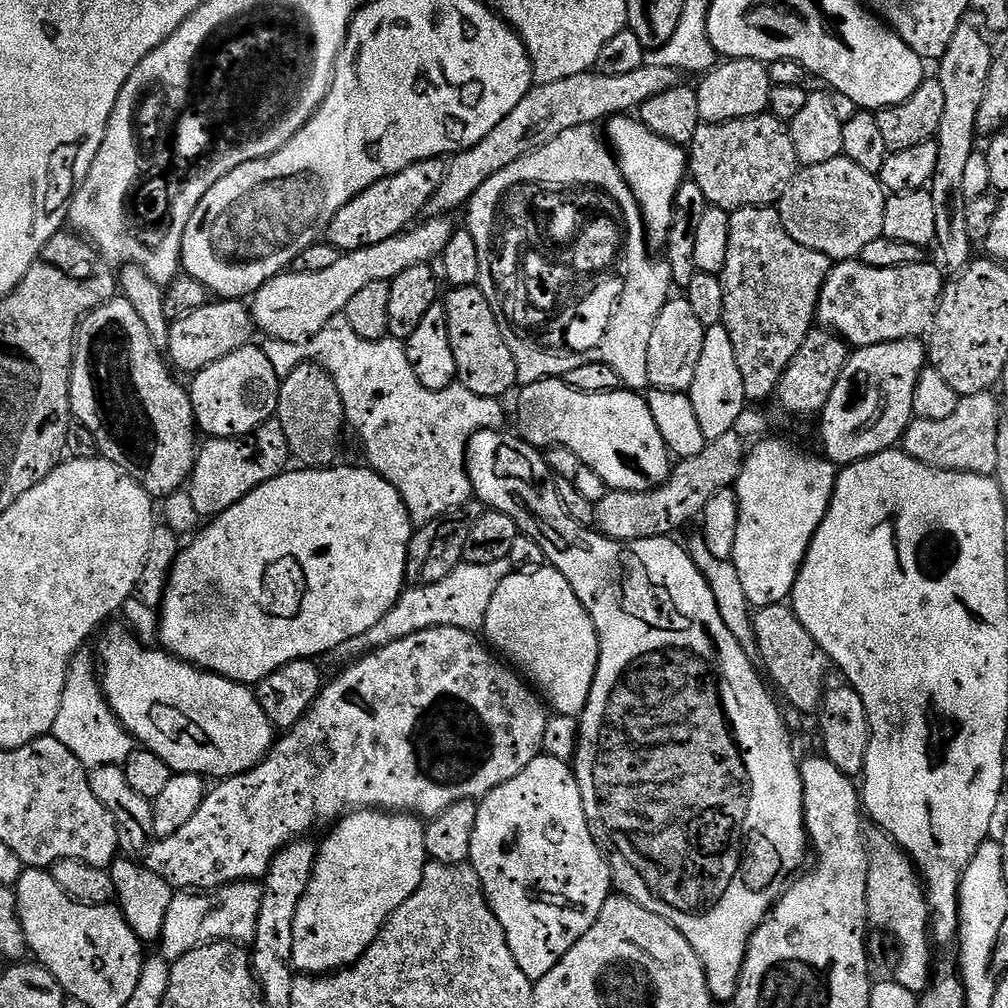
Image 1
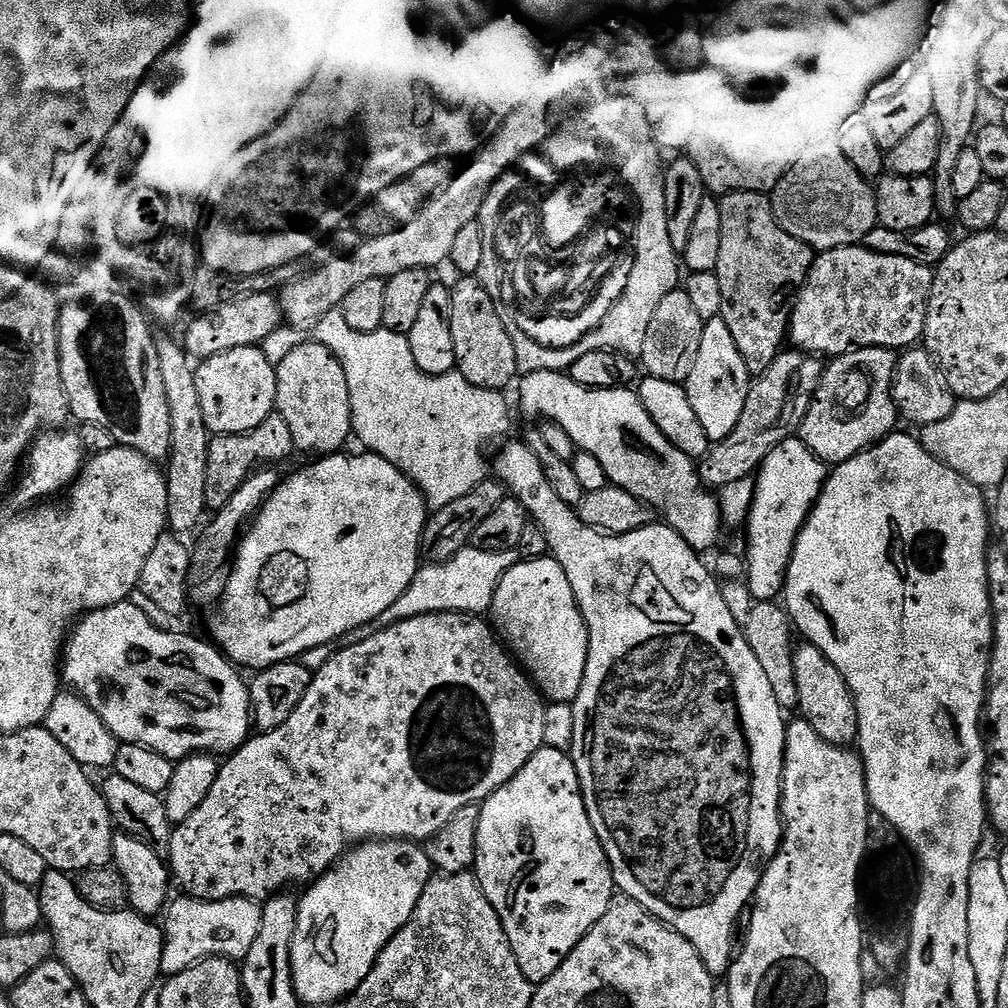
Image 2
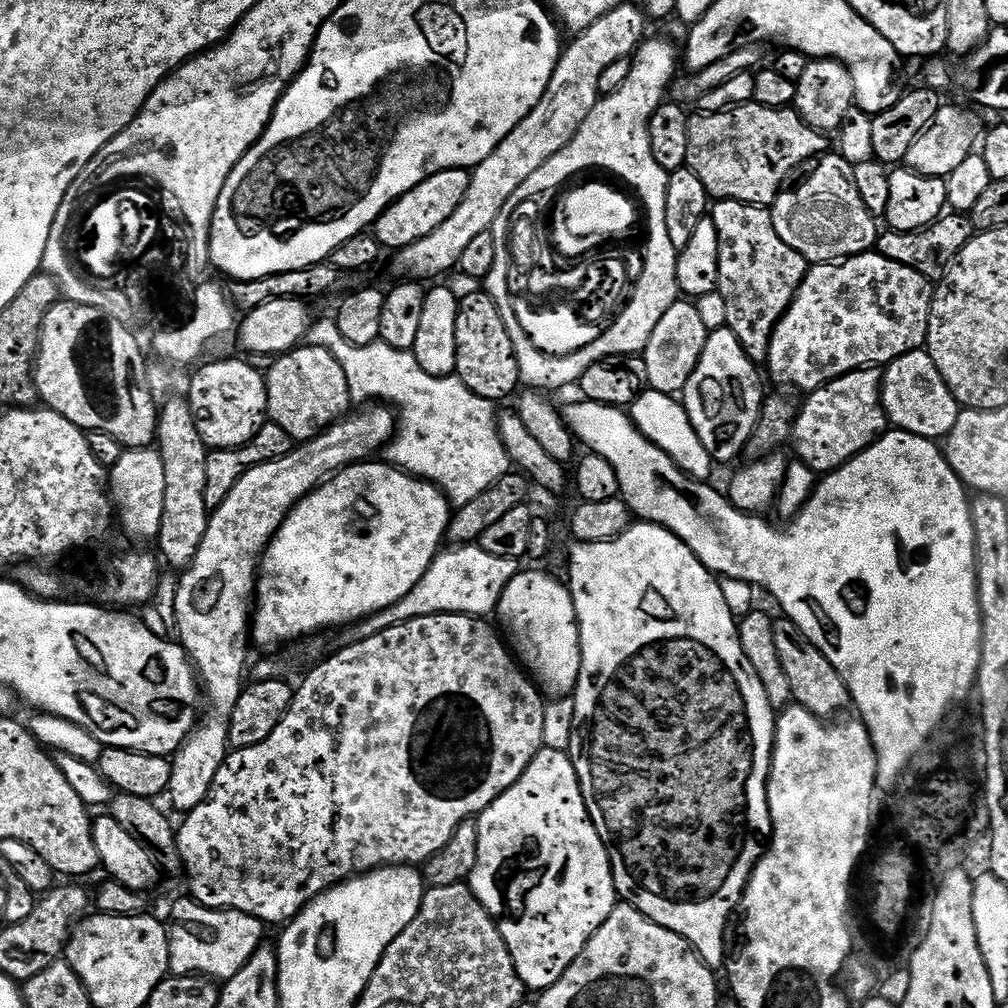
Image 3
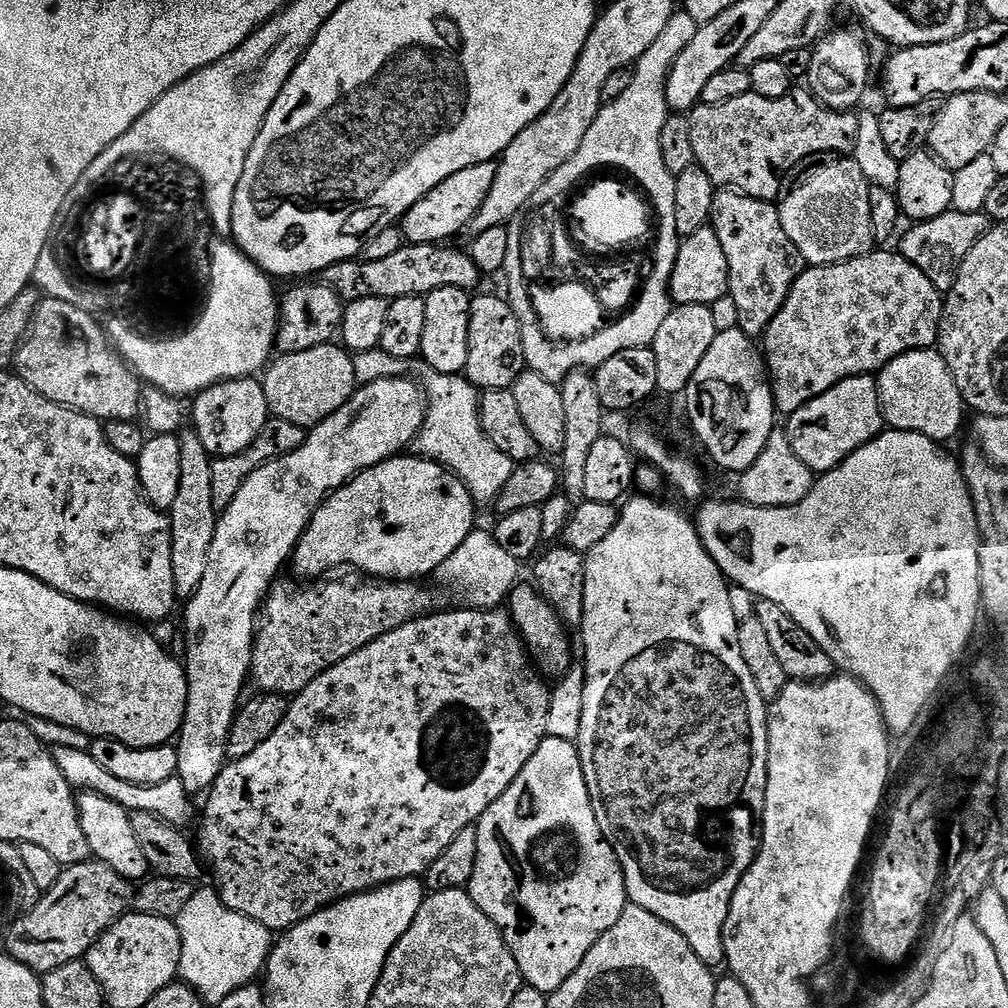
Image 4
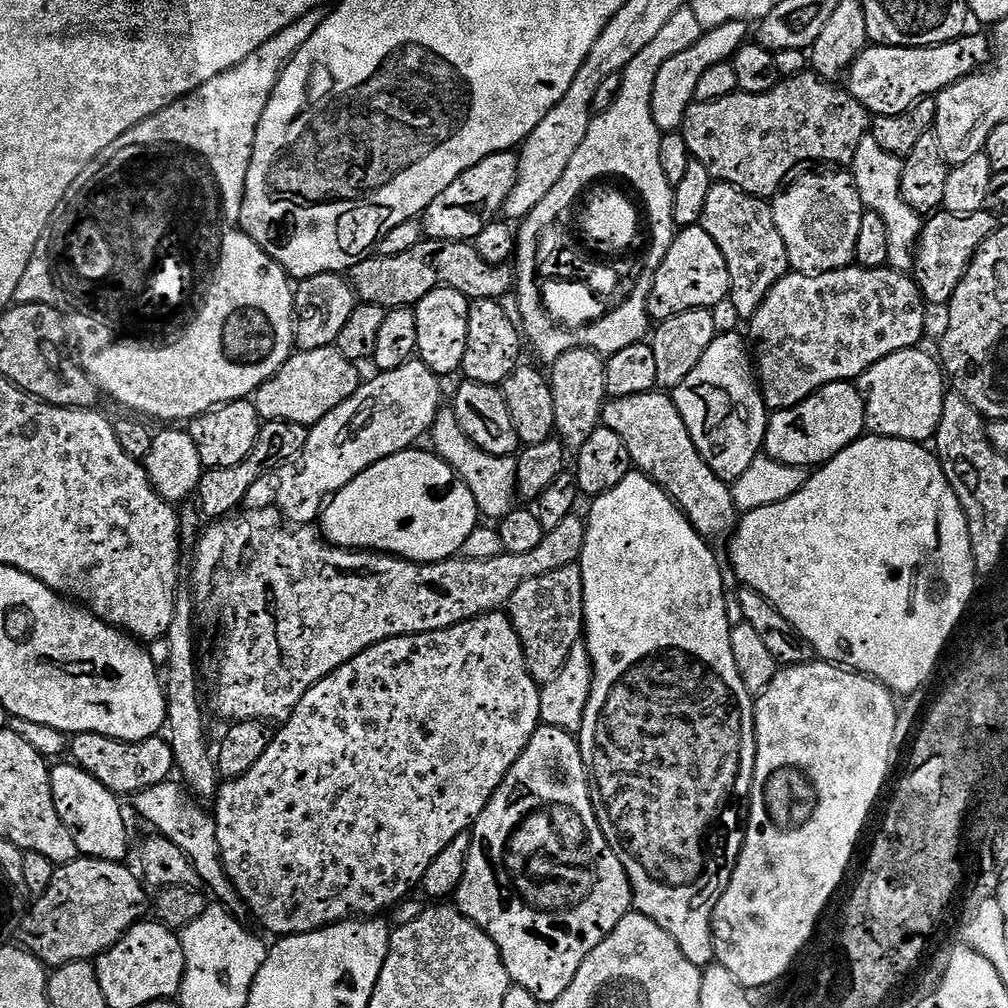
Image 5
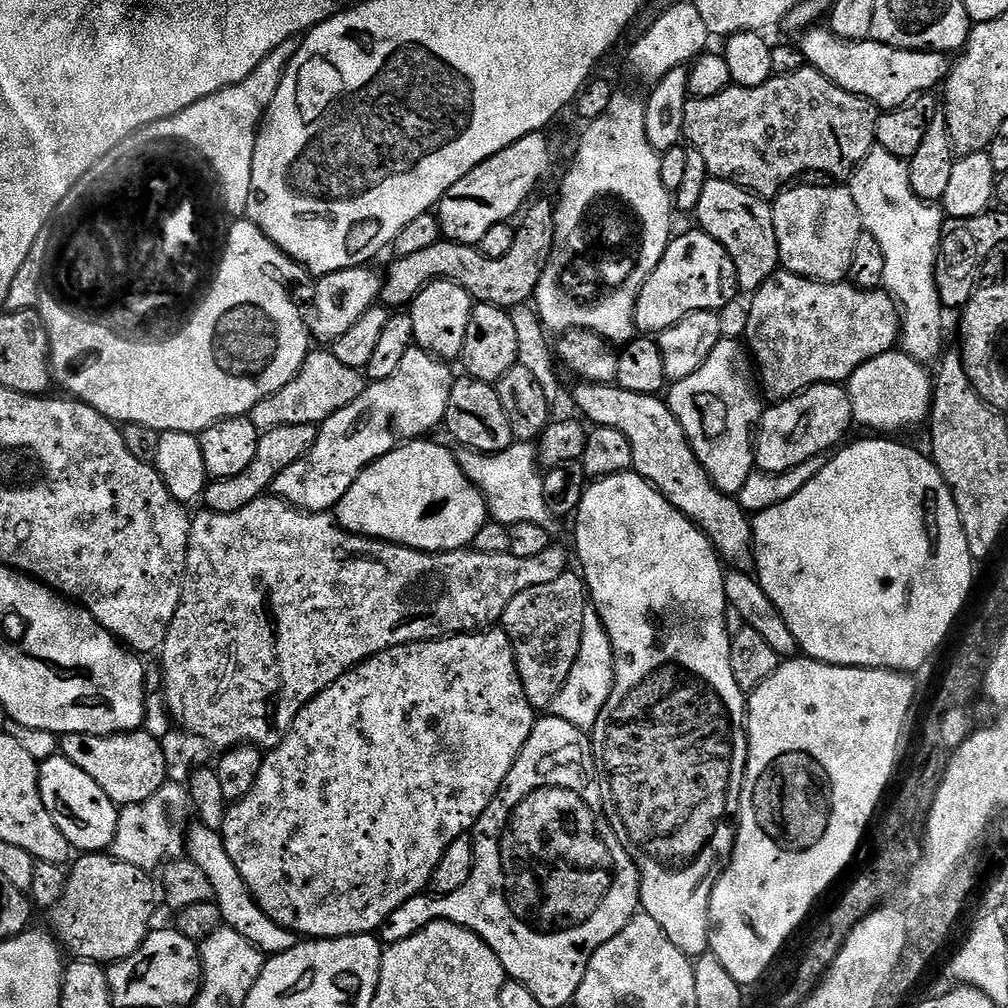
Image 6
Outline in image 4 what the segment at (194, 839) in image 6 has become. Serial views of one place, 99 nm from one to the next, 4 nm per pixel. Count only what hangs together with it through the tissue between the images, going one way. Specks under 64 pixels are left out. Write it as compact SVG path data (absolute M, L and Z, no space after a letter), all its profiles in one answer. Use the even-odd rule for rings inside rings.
M57 748L51 749L50 755L54 766L62 774L62 778L69 788L79 790L84 794L101 796L110 802L120 804L129 814L137 812L149 812L151 816L157 816L164 820L172 828L187 829L187 824L197 819L198 808L192 805L193 797L182 786L178 778L158 782L158 786L134 786L114 778L112 774L106 774L92 757L91 751L82 748Z

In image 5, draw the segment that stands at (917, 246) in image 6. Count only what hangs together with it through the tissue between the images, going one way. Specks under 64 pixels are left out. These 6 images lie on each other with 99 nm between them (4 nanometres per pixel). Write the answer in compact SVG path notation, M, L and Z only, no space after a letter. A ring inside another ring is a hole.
M871 134L862 138L862 146L858 146L858 154L854 154L850 165L850 171L858 194L862 198L865 209L876 212L886 222L888 241L890 242L890 254L888 264L897 270L908 270L913 267L916 243L920 237L922 227L921 213L916 212L902 198L902 170L904 162L901 157L894 154L886 154L878 142L874 142Z

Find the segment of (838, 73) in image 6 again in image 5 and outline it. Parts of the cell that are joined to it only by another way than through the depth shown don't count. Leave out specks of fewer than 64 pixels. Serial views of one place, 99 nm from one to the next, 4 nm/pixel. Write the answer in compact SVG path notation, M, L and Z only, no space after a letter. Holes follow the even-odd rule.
M971 34L945 44L931 44L929 48L895 48L889 44L869 46L848 69L846 90L873 117L902 114L918 101L935 97L954 82L981 71L993 56L989 37L987 40L984 36Z

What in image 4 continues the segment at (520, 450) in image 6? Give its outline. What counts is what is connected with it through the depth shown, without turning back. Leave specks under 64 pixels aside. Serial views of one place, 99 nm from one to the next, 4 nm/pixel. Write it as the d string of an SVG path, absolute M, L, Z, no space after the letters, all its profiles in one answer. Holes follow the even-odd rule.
M433 375L431 379L432 389L428 396L426 392L424 420L416 435L414 448L423 459L448 469L472 496L473 505L491 505L499 497L502 486L506 486L506 478L510 478L514 461L501 452L492 451L484 439L478 423L478 400L475 395L471 396L473 393L467 379L459 375Z

